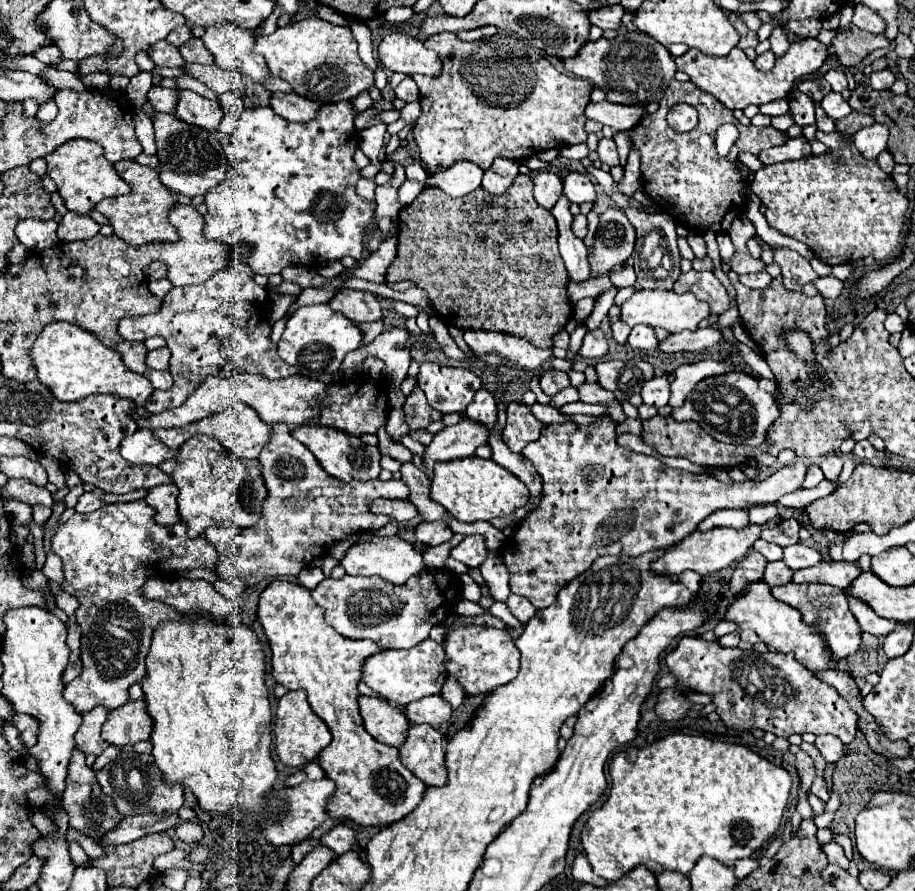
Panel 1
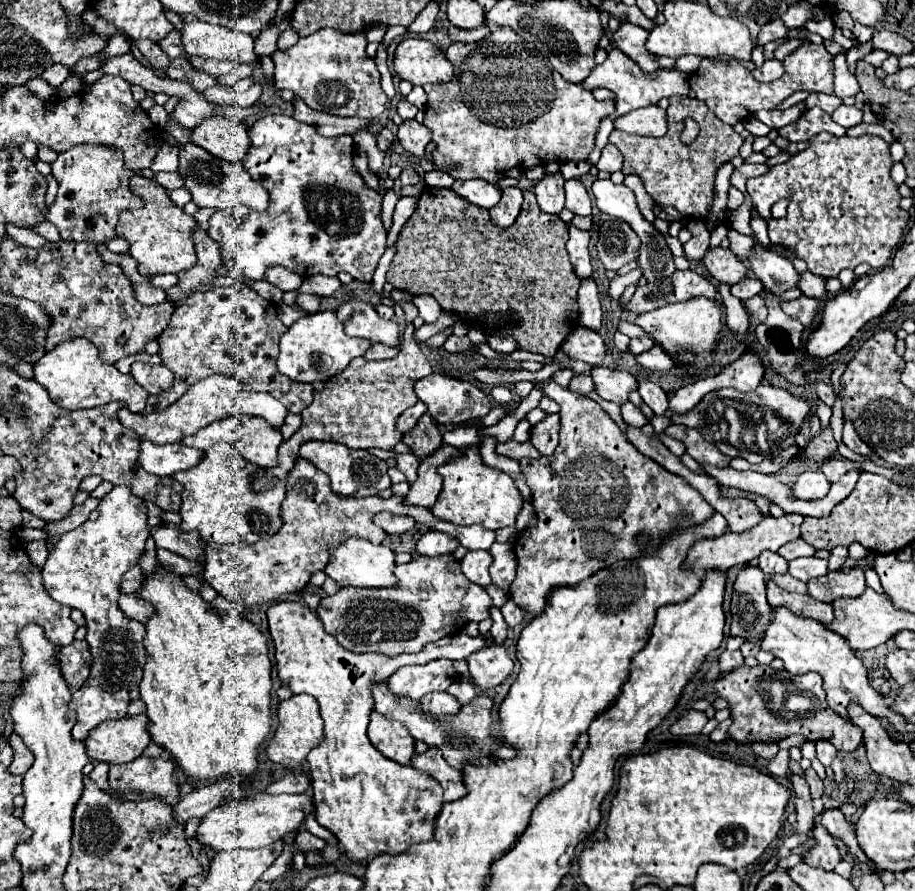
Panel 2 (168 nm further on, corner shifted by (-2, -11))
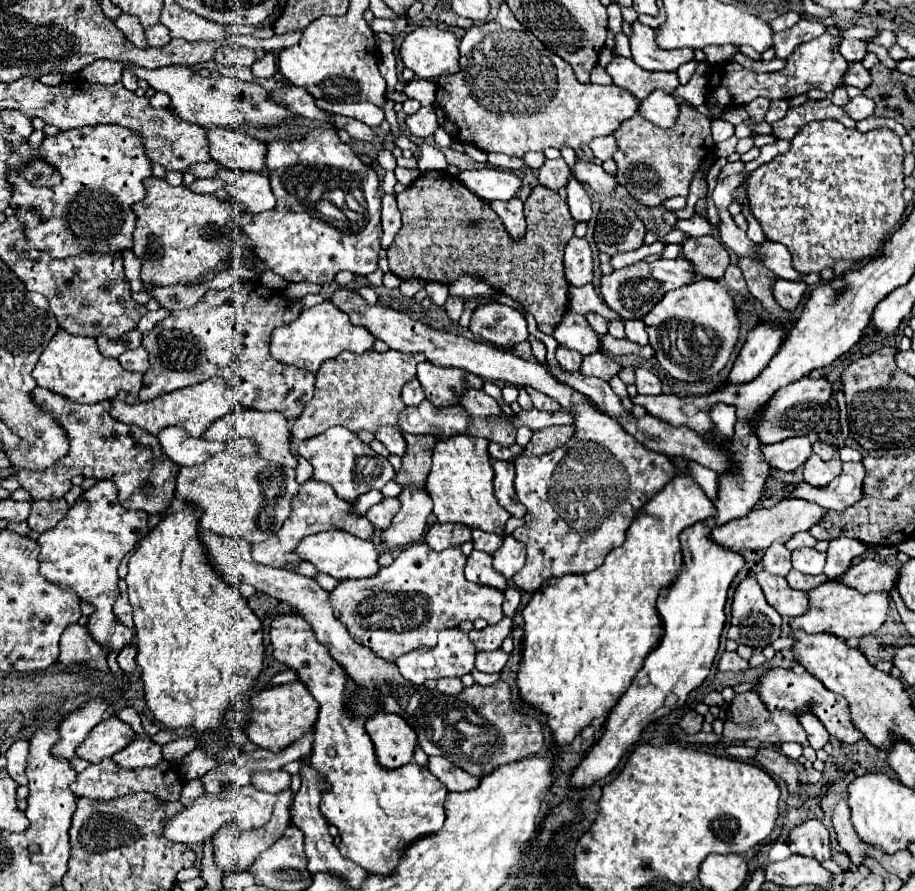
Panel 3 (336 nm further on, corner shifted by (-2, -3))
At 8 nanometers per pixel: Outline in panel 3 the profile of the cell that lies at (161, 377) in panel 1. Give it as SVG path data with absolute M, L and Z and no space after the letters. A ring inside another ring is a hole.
M139 346L137 350L127 350L123 352L119 358L123 368L127 368L129 372L145 372L149 368L149 360L147 360L147 352L143 346Z

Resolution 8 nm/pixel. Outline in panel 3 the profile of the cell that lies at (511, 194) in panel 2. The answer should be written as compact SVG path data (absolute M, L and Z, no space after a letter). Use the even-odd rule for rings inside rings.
M519 198L507 200L507 202L491 202L491 208L501 218L505 230L513 240L521 240L527 232L525 216L523 216L523 202Z

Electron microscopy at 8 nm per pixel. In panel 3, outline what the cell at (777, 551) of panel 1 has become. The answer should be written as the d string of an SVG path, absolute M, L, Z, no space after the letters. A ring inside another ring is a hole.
M771 544L763 556L763 566L771 574L787 576L791 570L791 552L785 548L785 544Z

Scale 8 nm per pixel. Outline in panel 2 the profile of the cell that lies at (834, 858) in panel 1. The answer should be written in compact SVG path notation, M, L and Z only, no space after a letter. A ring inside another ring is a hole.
M815 824L813 836L815 836L817 844L815 844L815 848L811 852L805 852L805 862L809 866L815 866L815 868L833 870L841 860L841 854L839 854L839 848L835 844L835 838L829 836L825 826L821 826L821 824Z

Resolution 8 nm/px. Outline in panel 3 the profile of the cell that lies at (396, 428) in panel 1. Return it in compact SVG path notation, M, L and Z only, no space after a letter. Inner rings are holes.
M413 378L409 384L405 384L401 396L403 396L405 406L417 406L417 404L421 404L425 400L425 392L423 392L423 388L421 388L417 378Z

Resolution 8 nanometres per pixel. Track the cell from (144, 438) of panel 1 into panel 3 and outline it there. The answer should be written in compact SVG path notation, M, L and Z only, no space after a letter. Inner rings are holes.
M165 428L159 432L159 442L163 452L177 466L197 466L203 464L215 452L225 448L223 442L209 442L205 438L193 438L183 428Z

